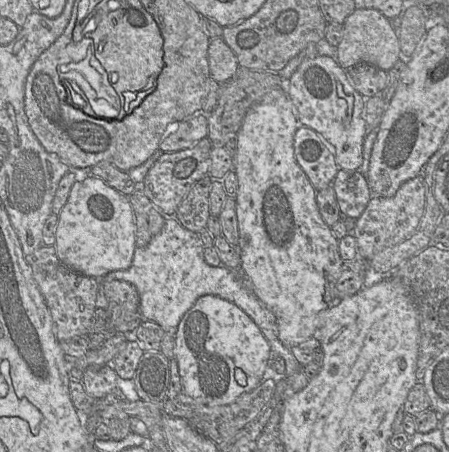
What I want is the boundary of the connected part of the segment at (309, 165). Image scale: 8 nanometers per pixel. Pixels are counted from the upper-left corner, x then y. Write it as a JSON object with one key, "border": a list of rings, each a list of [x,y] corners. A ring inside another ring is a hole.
{"border":[[[299,125],[294,136],[294,154],[317,191],[332,185],[339,167],[332,147],[316,131]]]}

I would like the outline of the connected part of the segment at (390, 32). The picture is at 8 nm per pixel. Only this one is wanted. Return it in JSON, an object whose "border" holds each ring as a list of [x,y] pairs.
{"border":[[[371,8],[355,9],[343,24],[343,37],[337,46],[337,62],[346,71],[357,64],[371,64],[389,72],[397,64],[400,54],[399,38],[391,20]]]}

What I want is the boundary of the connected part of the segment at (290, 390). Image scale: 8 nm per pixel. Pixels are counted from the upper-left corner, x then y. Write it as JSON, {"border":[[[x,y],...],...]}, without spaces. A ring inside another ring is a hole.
{"border":[[[166,217],[161,232],[143,248],[136,247],[130,267],[126,270],[110,272],[100,280],[96,297],[96,308],[106,309],[108,301],[102,284],[105,281],[122,280],[131,283],[138,291],[140,312],[143,320],[159,324],[165,333],[175,334],[176,328],[183,315],[194,305],[196,300],[204,295],[215,295],[241,308],[259,327],[267,339],[273,354],[281,356],[285,362],[287,387],[282,394],[285,401],[304,389],[308,379],[303,367],[295,359],[291,350],[278,337],[274,315],[258,300],[254,293],[242,286],[235,272],[221,265],[210,266],[204,259],[204,246],[198,233],[186,229],[173,217]]]}

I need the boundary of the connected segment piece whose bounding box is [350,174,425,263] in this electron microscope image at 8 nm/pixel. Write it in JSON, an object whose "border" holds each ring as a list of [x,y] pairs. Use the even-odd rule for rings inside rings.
{"border":[[[422,174],[404,182],[392,197],[372,196],[350,232],[356,239],[358,256],[368,263],[376,253],[412,237],[420,224],[424,210],[425,187]]]}

